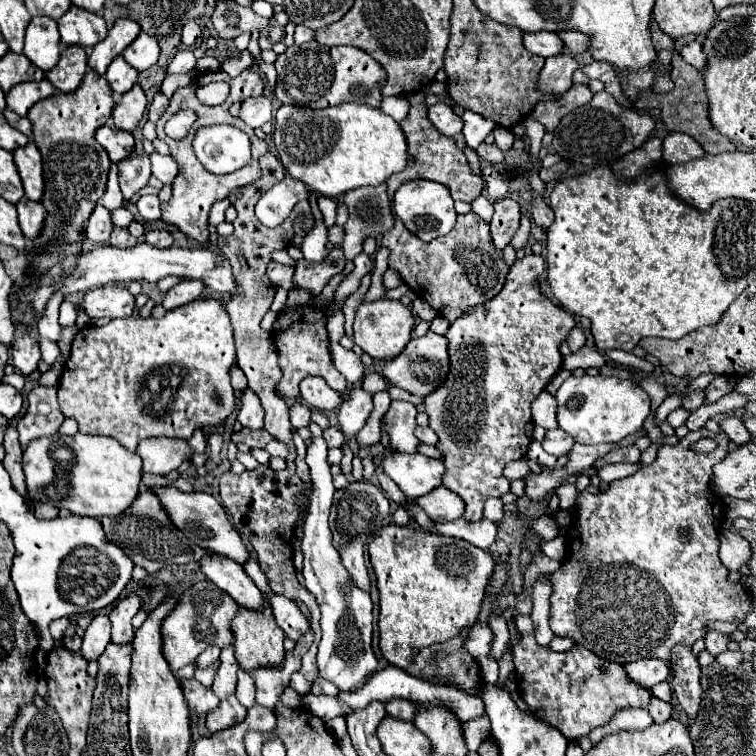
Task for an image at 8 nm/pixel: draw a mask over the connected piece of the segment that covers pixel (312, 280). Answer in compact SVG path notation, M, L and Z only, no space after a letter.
M333 226L329 228L329 242L333 244L327 260L323 264L317 264L317 262L307 262L307 260L301 260L297 262L295 266L295 276L293 276L293 284L295 288L301 288L301 290L307 290L311 296L319 294L327 282L339 274L343 268L345 268L345 254L343 254L343 248L341 248L341 242L345 238L345 228L343 226Z

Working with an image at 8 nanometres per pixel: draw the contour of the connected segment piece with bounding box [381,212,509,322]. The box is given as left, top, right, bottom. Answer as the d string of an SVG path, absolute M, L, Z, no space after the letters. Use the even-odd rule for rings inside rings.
M475 212L459 214L455 228L433 242L421 242L395 216L395 224L383 234L381 244L391 250L389 268L397 270L415 296L425 296L425 300L449 322L455 322L465 310L495 298L509 272L503 252L493 246L489 224Z

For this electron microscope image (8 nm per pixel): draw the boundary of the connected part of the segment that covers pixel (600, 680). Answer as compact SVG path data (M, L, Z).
M517 616L515 624L521 632L521 642L513 648L521 698L535 718L561 730L567 740L587 736L593 728L603 726L613 716L615 708L647 706L651 692L633 684L621 664L607 662L583 646L573 646L569 652L553 652L539 646L533 636L531 616Z

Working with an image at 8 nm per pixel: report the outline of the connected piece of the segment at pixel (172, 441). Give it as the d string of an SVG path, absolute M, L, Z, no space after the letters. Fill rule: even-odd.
M147 438L139 442L137 454L143 458L143 472L167 474L189 460L193 450L183 438Z

